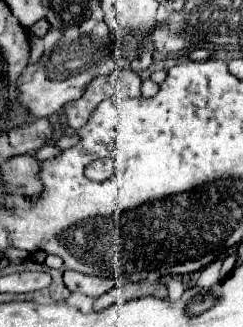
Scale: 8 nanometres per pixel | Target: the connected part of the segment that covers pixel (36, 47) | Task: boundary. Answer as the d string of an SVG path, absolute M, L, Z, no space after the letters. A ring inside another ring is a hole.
M25 29L25 31L27 31L27 35L29 35L29 43L31 43L31 57L29 57L29 65L33 65L33 63L37 63L37 61L39 61L39 57L41 57L43 41L41 41L41 37L35 37L29 29Z

